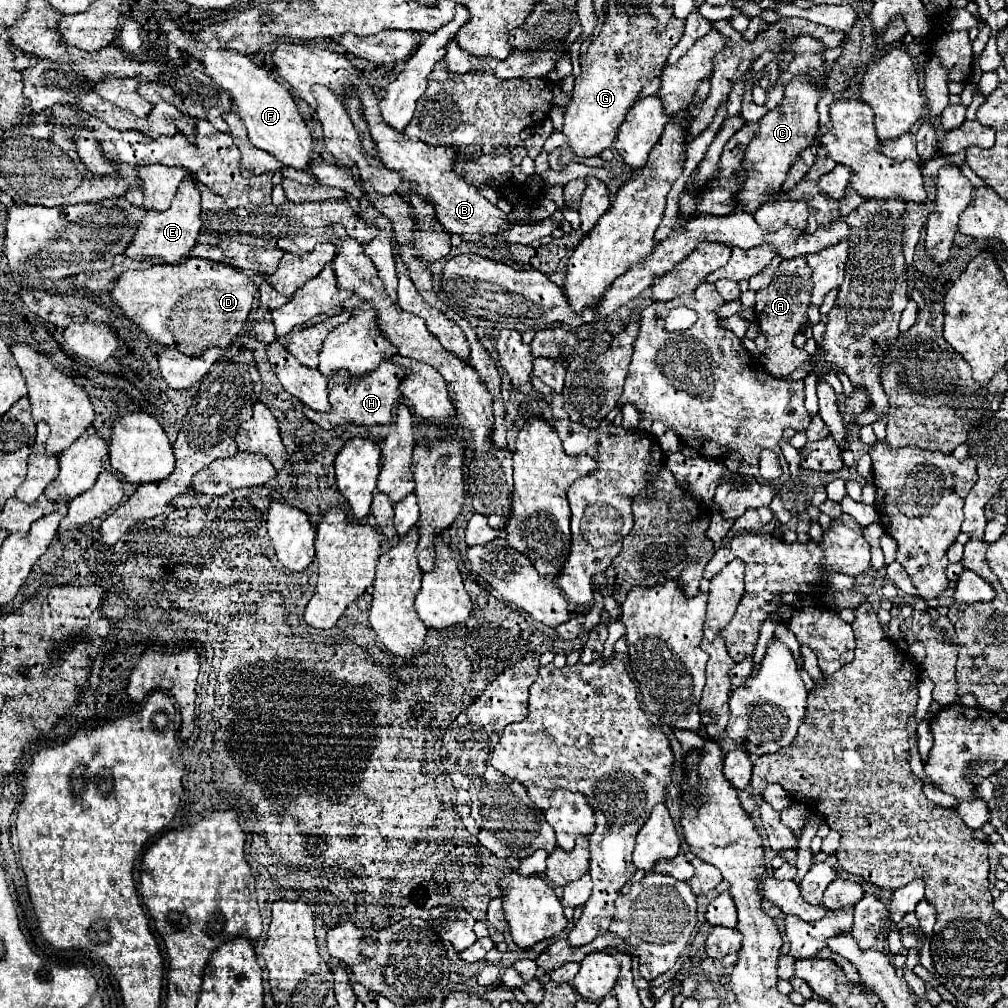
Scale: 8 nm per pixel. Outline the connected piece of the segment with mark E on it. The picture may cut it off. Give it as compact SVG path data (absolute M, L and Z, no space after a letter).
M189 176L189 180L183 180L179 184L179 190L167 212L147 212L145 220L141 220L141 228L137 228L137 236L131 240L125 254L135 260L163 258L159 262L165 262L165 264L183 262L181 258L187 256L193 244L197 242L199 230L201 230L199 214L201 214L201 192L197 188L195 176Z

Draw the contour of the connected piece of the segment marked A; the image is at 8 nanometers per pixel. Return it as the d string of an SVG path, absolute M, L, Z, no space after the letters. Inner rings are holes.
M797 256L791 260L783 260L775 274L773 280L767 288L757 292L757 302L755 302L755 314L759 328L763 336L767 338L767 356L761 356L761 362L765 370L775 376L775 378L787 378L795 368L809 358L809 354L801 348L793 346L793 336L795 332L801 330L801 326L807 322L807 308L809 308L809 298L811 298L811 272L809 264L805 258Z

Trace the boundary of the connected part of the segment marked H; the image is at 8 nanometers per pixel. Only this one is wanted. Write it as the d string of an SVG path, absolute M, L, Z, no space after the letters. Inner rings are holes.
M383 360L365 380L359 380L357 384L338 384L335 380L329 380L329 402L331 410L329 412L315 412L309 406L303 406L303 414L321 426L323 430L331 430L335 426L343 424L359 424L359 426L373 426L373 424L389 424L389 418L393 414L393 402L401 400L399 392L399 380L403 378L403 368Z

